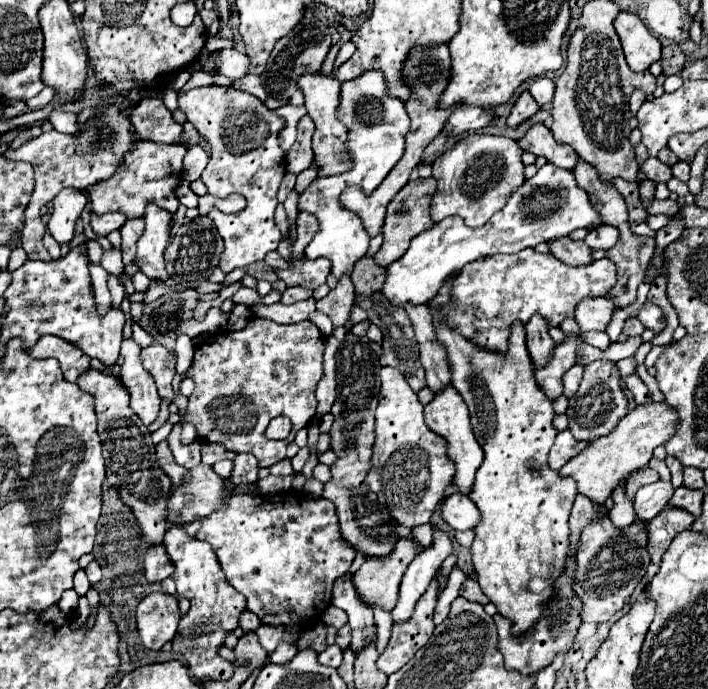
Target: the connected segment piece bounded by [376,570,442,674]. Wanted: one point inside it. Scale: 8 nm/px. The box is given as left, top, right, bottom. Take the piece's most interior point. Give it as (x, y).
(405, 639)

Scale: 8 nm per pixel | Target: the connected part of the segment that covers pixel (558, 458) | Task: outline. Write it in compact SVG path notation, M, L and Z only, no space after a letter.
M562 430L562 432L558 432L558 436L556 436L554 446L550 448L548 464L550 464L554 470L560 470L574 454L582 452L586 446L588 446L588 442L574 440L574 436L570 434L570 430Z

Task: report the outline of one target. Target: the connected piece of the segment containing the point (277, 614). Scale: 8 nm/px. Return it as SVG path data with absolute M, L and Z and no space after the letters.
M280 492L258 494L256 498L234 496L230 504L222 506L218 512L212 512L204 520L196 538L208 542L214 548L228 582L246 596L248 610L254 612L264 624L304 626L304 620L320 620L324 610L330 606L334 580L346 574L354 560L354 548L344 542L338 534L338 516L330 500L312 500L306 496L304 510L304 504L296 494Z

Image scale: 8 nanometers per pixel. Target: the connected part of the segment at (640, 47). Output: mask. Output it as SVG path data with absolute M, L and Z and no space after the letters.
M618 12L614 28L620 36L626 62L634 72L648 70L652 62L660 60L658 38L642 24L634 12Z

